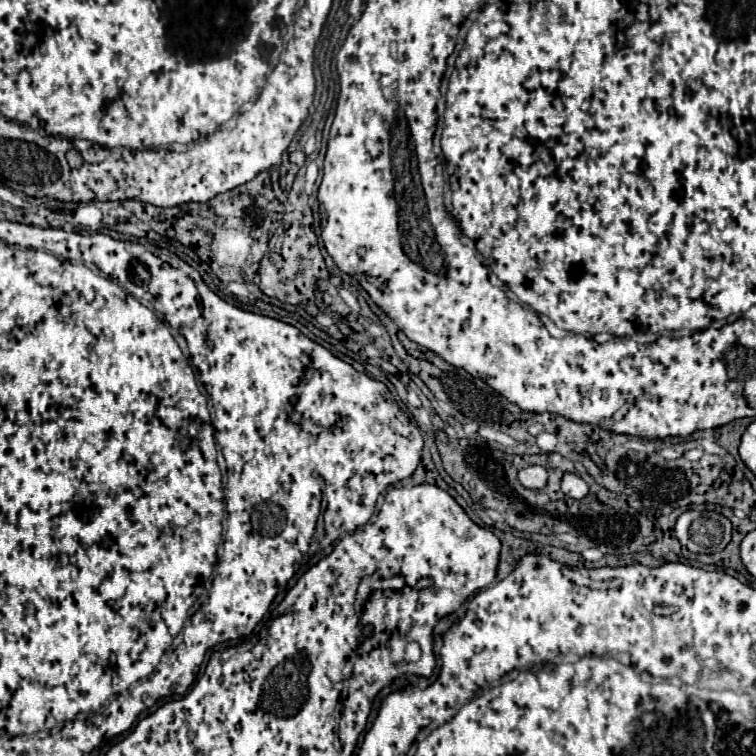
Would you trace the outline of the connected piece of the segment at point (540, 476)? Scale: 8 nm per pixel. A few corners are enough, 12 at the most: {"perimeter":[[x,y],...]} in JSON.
{"perimeter":[[540,465],[518,471],[526,489],[540,491],[548,483],[548,471]]}

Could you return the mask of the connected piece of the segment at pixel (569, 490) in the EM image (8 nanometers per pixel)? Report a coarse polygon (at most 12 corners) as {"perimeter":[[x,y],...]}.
{"perimeter":[[566,473],[562,491],[566,497],[584,499],[588,485],[580,475]]}

